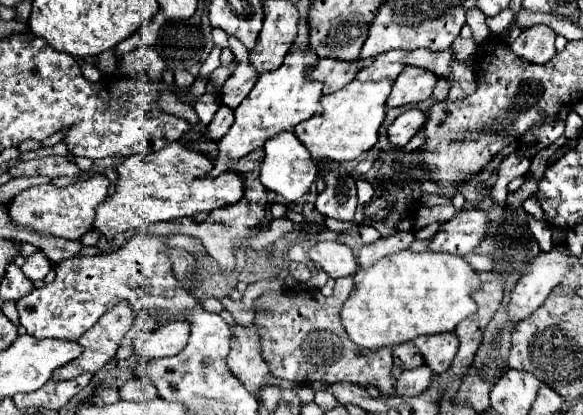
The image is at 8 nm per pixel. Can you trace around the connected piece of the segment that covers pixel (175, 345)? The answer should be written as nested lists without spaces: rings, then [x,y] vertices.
[[[168,322],[154,330],[152,334],[146,334],[142,338],[134,340],[134,352],[140,358],[170,358],[180,354],[180,350],[186,346],[186,340],[190,338],[190,324],[188,322]]]

